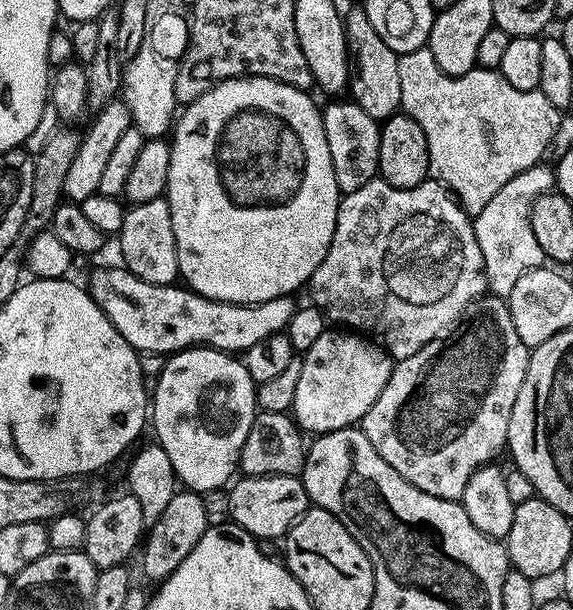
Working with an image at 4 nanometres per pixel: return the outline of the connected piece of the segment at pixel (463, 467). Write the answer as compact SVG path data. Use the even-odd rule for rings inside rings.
M493 295L477 297L472 303L468 303L466 309L461 310L460 316L462 318L458 321L458 329L462 332L462 338L452 342L451 345L445 345L445 340L442 339L430 341L424 347L420 347L420 351L416 351L416 355L401 358L393 366L387 385L380 391L380 395L372 403L371 409L360 420L362 434L366 436L368 443L372 443L372 447L376 447L380 459L384 459L384 463L388 463L388 467L400 471L400 475L404 475L404 479L408 479L408 483L412 483L412 487L420 487L420 491L424 491L428 495L436 495L440 499L449 501L461 499L468 479L476 470L482 468L483 465L491 464L498 459L494 457L500 456L501 453L503 456L504 450L507 448L508 419L512 415L512 407L516 407L516 395L520 395L520 387L524 387L524 375L528 375L528 363L532 352L531 346L526 345L524 339L520 339L520 335L516 331L516 323L512 323L507 298Z

